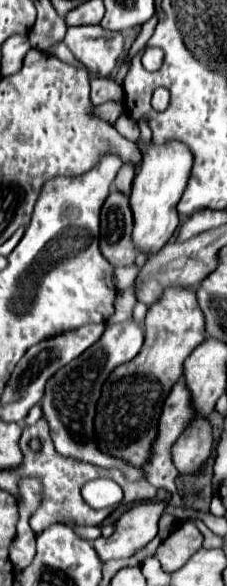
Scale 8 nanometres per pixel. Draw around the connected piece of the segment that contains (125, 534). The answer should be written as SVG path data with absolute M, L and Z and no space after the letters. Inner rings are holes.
M146 502L126 510L110 538L96 538L94 550L102 562L112 558L128 558L138 548L146 546L158 534L158 520L164 514L166 502Z

